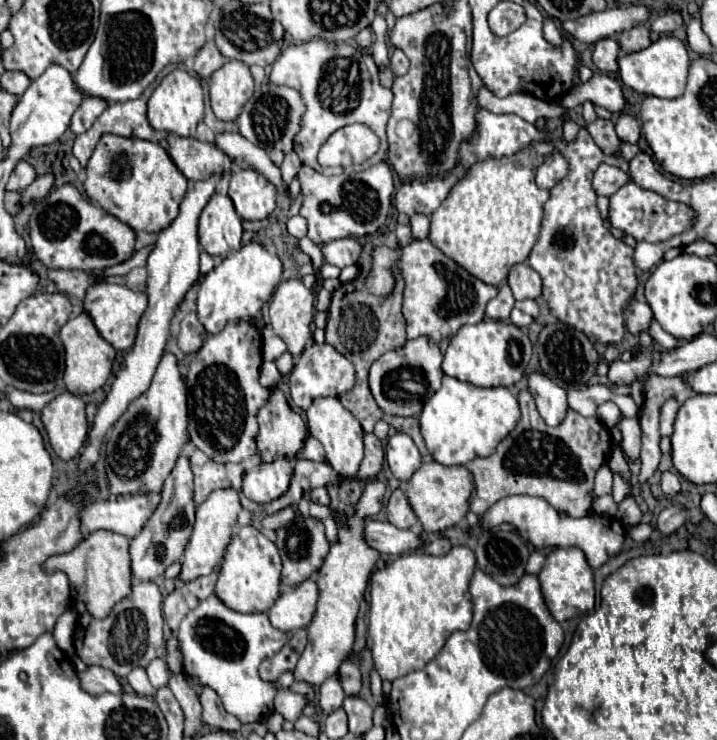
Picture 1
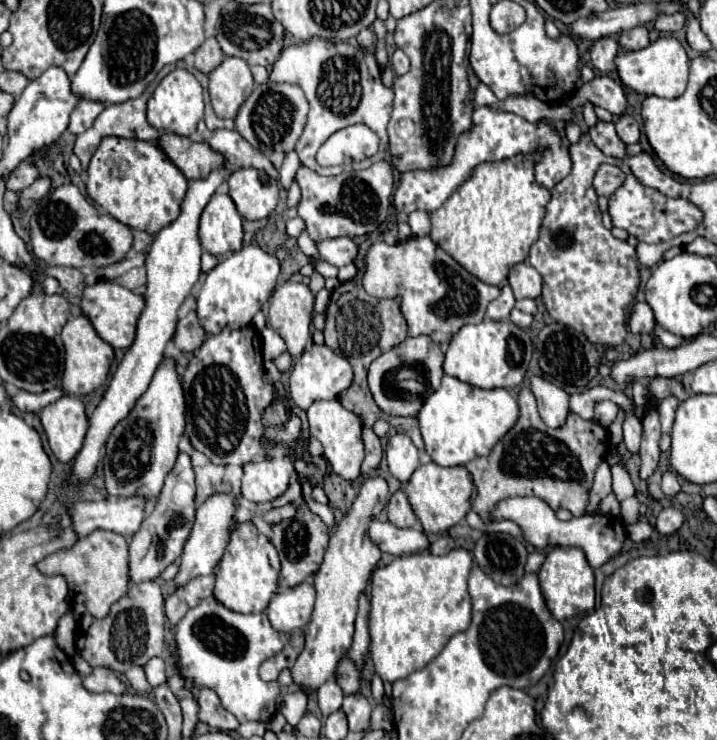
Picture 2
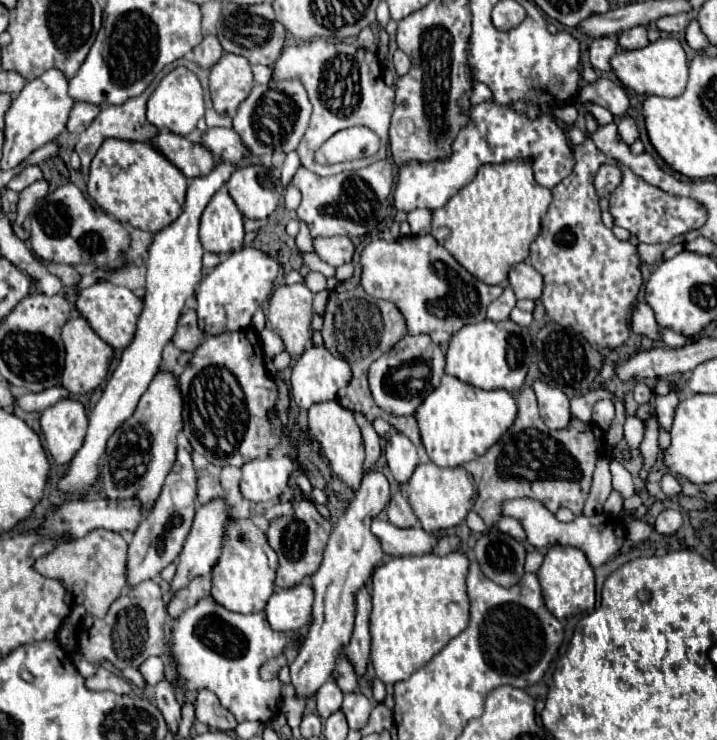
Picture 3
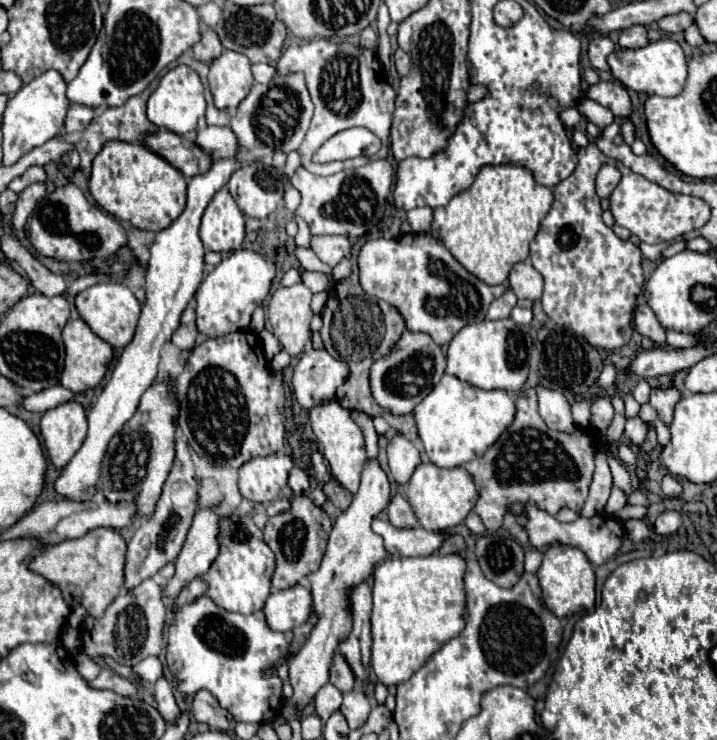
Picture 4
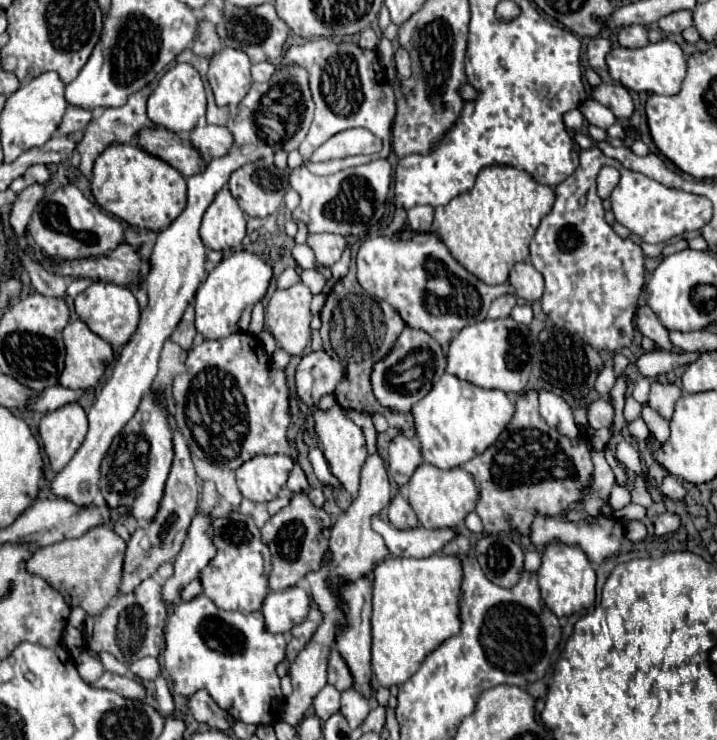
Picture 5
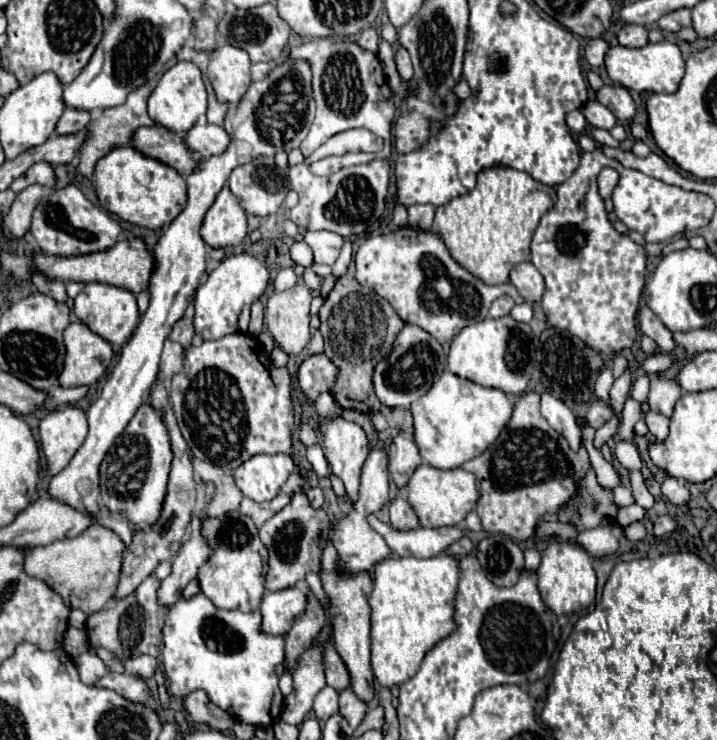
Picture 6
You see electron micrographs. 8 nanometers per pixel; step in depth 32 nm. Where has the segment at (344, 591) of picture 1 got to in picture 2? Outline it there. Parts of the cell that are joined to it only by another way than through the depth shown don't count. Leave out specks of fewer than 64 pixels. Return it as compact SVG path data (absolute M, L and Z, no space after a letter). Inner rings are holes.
M378 474L368 476L362 484L362 490L352 504L350 512L336 524L334 536L329 538L324 562L314 576L316 586L316 606L312 614L312 622L306 626L306 646L292 666L292 676L296 684L306 686L308 690L316 690L328 678L336 674L336 666L340 658L346 656L352 646L354 636L354 618L358 612L358 598L366 590L366 584L372 576L374 566L380 560L380 550L368 536L368 524L372 514L378 514L388 502L388 484Z

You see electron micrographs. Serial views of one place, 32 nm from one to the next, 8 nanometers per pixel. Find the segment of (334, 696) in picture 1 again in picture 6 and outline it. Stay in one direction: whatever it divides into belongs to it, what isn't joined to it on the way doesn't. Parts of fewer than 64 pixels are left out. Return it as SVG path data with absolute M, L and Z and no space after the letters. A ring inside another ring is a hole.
M324 686L314 698L314 712L320 722L326 722L338 712L338 692L332 686Z

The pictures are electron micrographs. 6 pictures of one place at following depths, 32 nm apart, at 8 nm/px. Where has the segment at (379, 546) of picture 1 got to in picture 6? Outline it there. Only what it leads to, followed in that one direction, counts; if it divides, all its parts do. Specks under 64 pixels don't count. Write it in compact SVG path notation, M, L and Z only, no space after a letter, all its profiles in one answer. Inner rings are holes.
M376 516L368 517L372 528L386 540L390 550L396 556L414 556L414 558L432 558L446 550L452 542L464 536L462 528L450 526L450 528L416 528L416 530L396 530L390 524L380 522Z

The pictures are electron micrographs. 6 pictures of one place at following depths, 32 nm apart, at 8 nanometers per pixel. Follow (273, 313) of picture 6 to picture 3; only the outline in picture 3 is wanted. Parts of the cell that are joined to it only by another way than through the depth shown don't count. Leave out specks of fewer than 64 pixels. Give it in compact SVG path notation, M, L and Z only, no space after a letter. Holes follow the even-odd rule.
M282 284L270 298L270 326L282 338L290 356L300 356L308 340L312 340L312 300L314 294L306 284Z

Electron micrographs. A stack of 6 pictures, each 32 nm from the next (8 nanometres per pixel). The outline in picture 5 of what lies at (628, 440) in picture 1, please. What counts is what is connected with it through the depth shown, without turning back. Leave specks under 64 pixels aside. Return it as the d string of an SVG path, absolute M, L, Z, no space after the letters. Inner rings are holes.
M636 418L634 422L630 422L628 432L634 438L634 442L642 442L642 440L646 440L650 436L650 430L648 430L648 426L646 426L646 422L642 418Z

